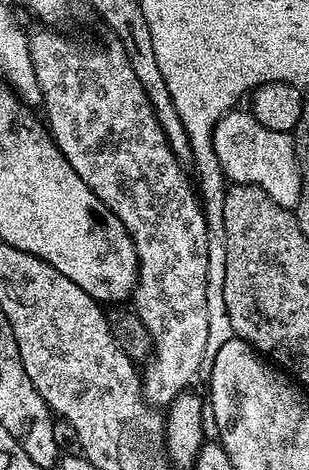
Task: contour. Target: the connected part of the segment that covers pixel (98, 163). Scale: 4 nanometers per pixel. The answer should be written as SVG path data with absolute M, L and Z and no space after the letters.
M32 31L30 33L27 45L31 51L31 65L37 74L41 108L47 111L45 123L55 140L55 145L59 147L61 154L65 154L69 166L73 166L73 170L77 170L77 174L81 174L81 182L85 182L85 186L89 186L89 190L93 190L93 194L97 194L97 198L101 198L101 202L105 202L105 206L109 206L109 210L113 210L113 214L117 214L117 218L121 218L125 230L129 230L129 238L133 238L135 243L137 258L139 259L139 277L135 283L133 293L133 311L145 324L149 334L152 335L152 346L154 348L153 355L144 363L141 372L143 397L155 408L163 410L170 407L172 401L192 385L190 384L191 380L194 381L198 377L201 358L205 355L205 345L209 338L209 313L207 307L205 307L205 270L209 266L209 246L207 245L207 222L204 216L204 205L197 195L197 188L192 177L190 180L183 173L186 172L184 165L180 164L179 159L173 154L173 150L165 138L165 130L161 130L161 122L157 122L157 118L153 114L153 106L149 102L141 82L137 82L137 74L133 74L133 70L129 66L129 58L123 47L119 45L118 40L108 39L107 48L90 48L89 45L78 44L77 41L70 40L67 36L58 36L55 33L58 31L39 31L43 32L34 33Z

